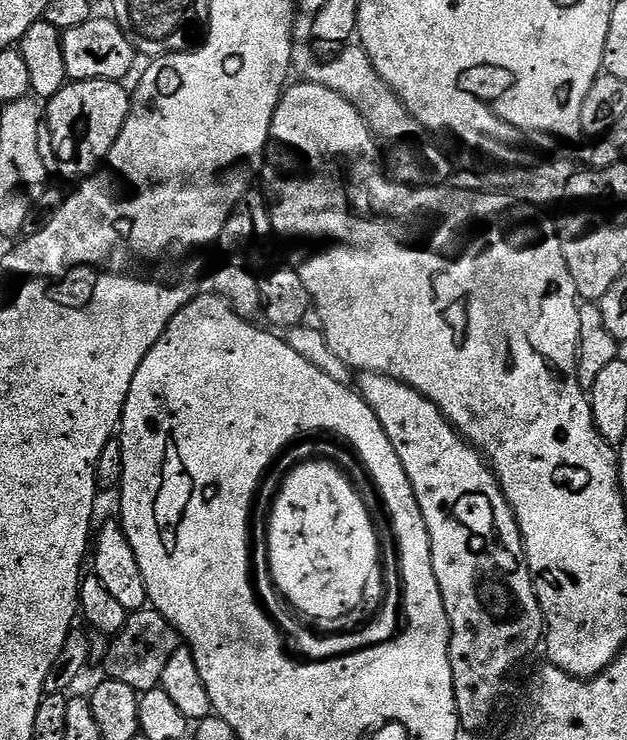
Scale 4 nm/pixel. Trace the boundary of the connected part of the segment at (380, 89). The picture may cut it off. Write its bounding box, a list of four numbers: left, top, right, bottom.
[292,42,421,142]

